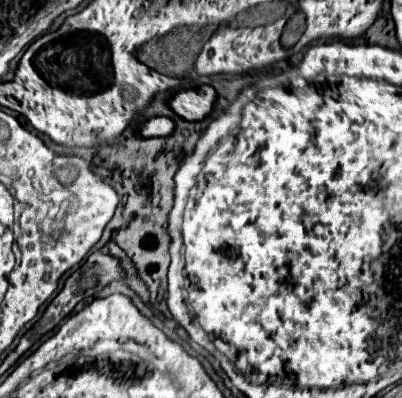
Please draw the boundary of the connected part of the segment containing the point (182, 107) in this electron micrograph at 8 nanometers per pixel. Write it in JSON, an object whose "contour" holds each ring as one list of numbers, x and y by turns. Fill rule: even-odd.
{"contour":[[193,88,193,90,183,90,175,94,171,100,171,108,185,120,197,122,203,120,211,110,217,100,217,94,213,88]]}

